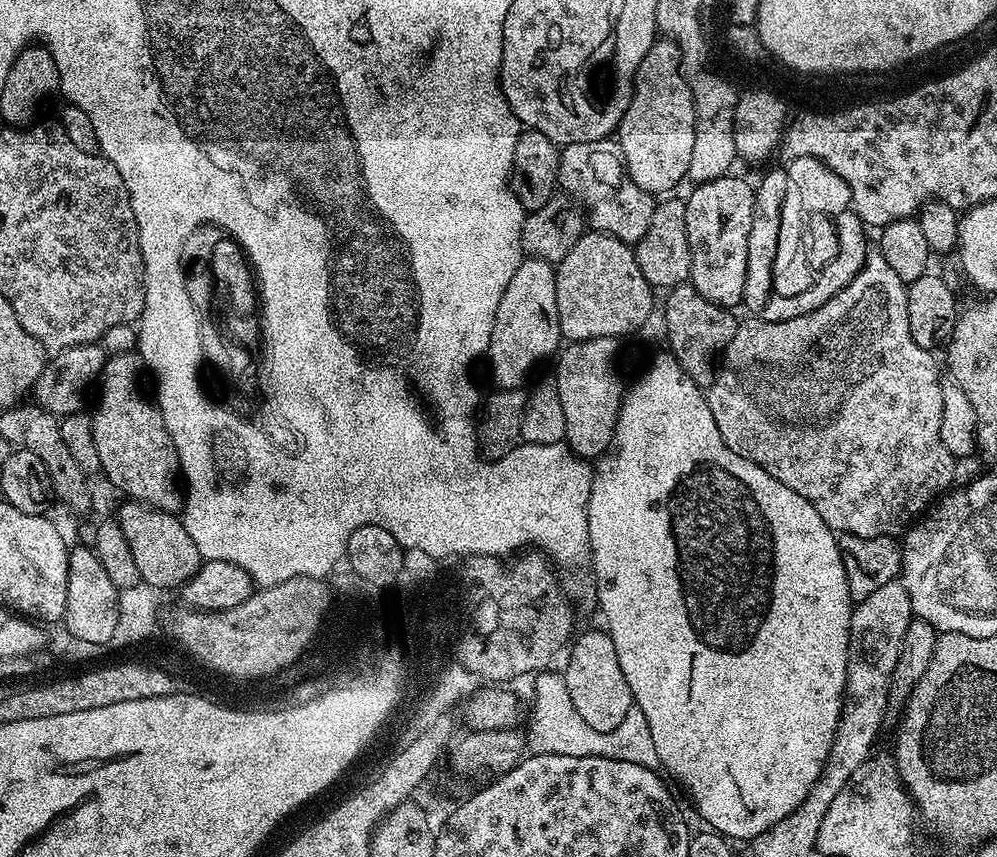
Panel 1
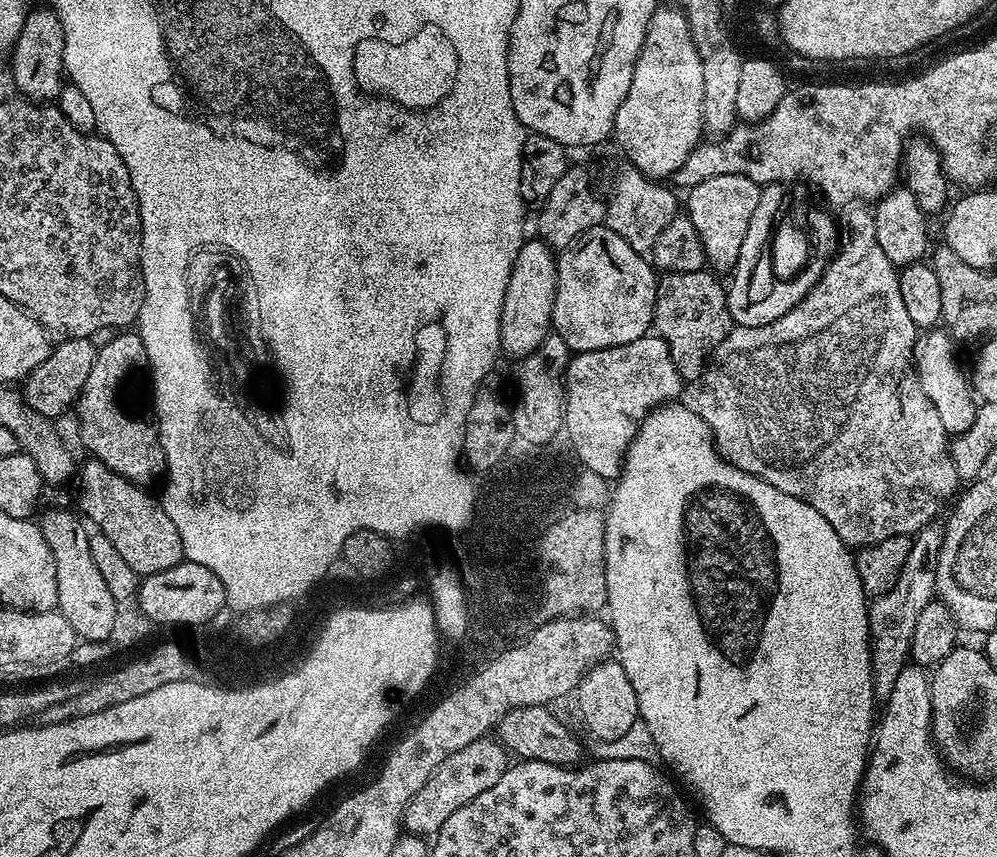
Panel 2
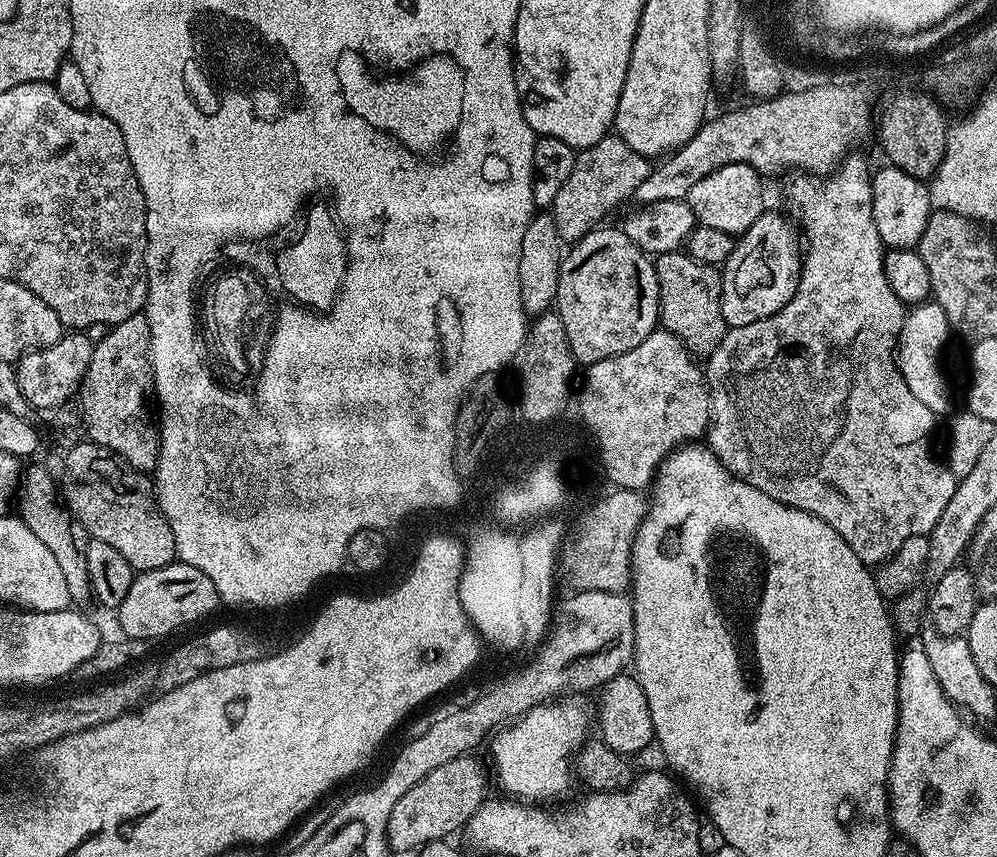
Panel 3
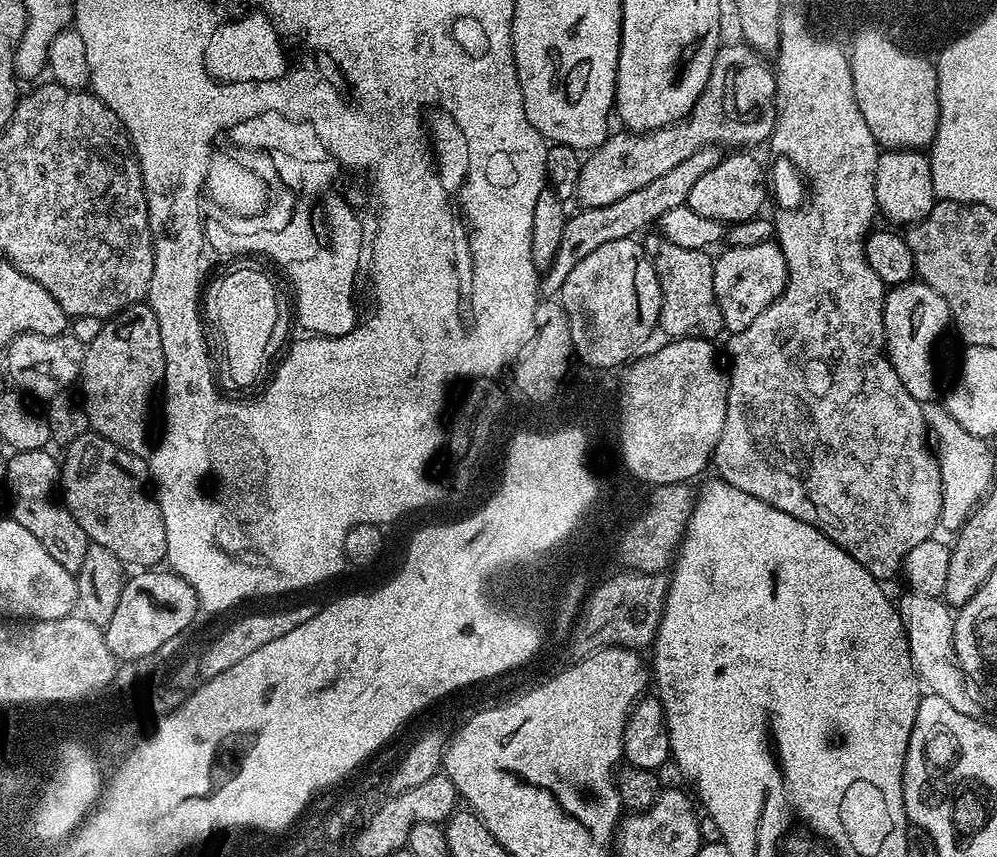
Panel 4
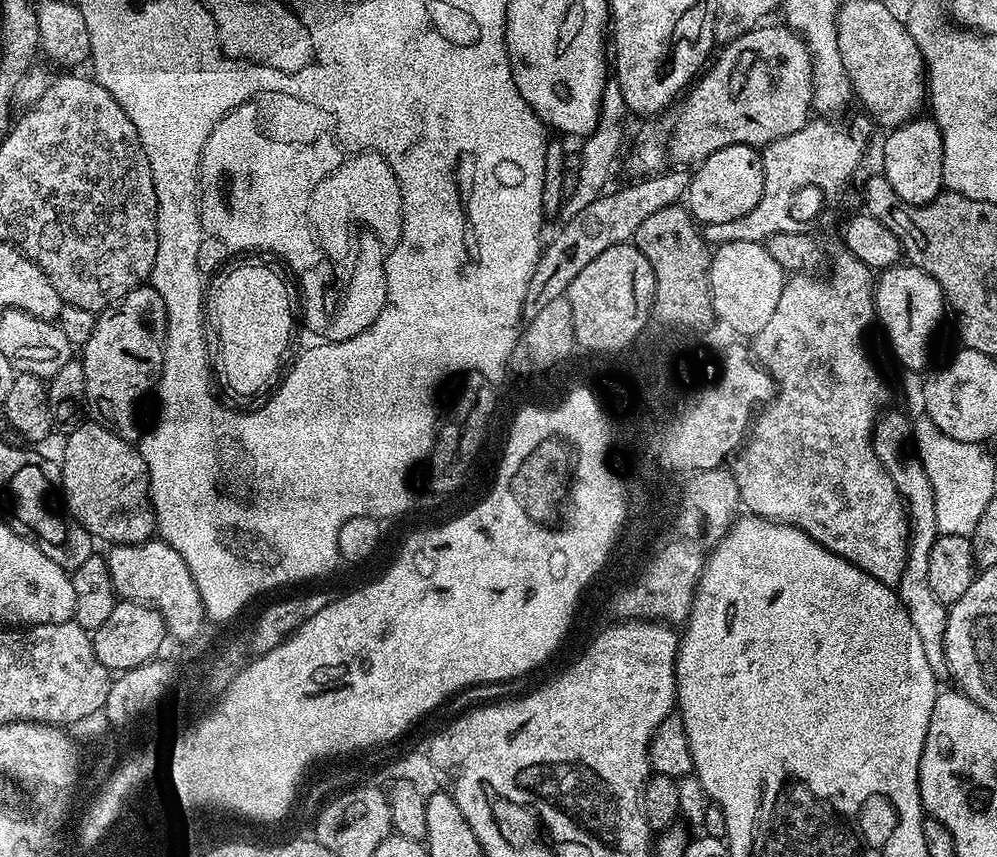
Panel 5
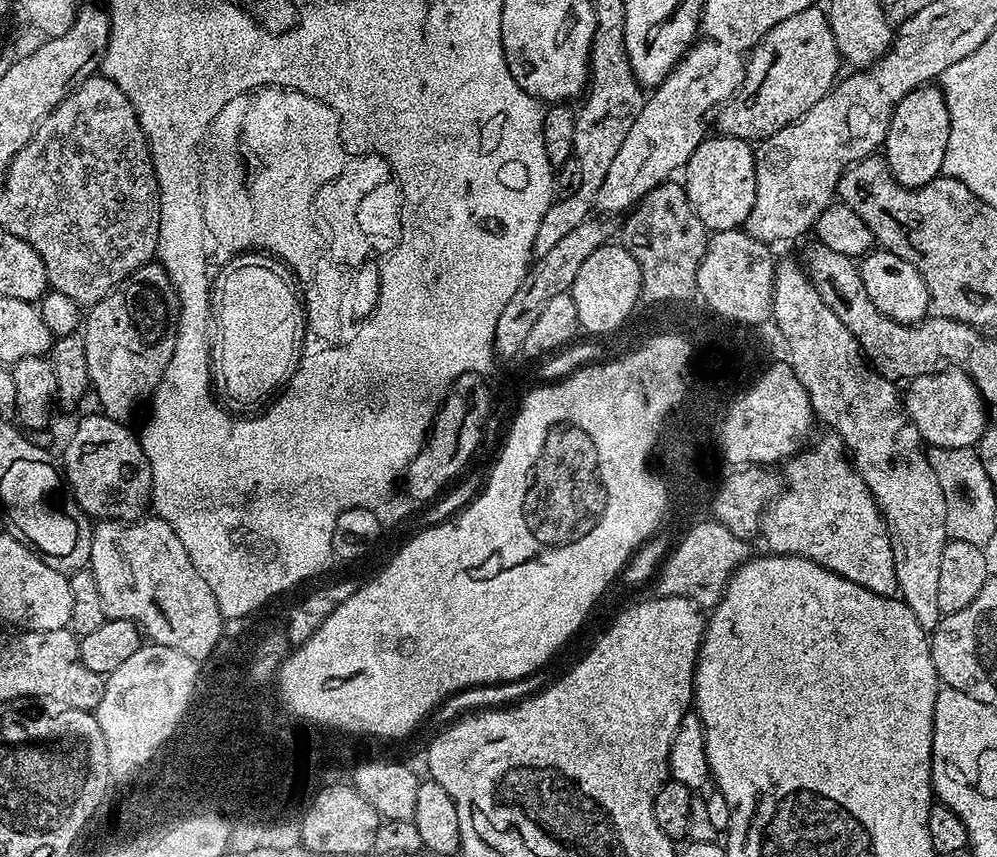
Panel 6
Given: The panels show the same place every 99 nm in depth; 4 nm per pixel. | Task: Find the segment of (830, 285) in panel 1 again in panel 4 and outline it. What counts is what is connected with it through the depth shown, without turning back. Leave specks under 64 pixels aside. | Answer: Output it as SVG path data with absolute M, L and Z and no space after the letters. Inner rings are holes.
M769 242L758 246L723 249L724 253L714 260L714 294L722 310L724 327L729 333L741 332L780 299L788 281L788 267L779 243Z

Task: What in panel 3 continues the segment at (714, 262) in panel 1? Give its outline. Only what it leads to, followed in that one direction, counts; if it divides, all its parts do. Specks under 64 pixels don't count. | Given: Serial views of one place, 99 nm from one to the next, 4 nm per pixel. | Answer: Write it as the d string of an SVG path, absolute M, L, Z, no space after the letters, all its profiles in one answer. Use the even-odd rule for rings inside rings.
M745 164L722 166L722 170L714 170L714 174L702 178L702 182L694 185L687 202L703 227L722 230L728 236L736 238L750 230L750 226L766 211L764 184L760 180L763 180L761 173Z

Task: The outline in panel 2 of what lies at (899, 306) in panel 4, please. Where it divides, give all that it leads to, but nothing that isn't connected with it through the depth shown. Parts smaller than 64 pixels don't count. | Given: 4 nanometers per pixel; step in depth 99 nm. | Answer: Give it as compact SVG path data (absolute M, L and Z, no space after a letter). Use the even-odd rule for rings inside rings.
M928 330L917 335L916 346L912 350L912 358L916 366L916 377L920 380L922 390L930 402L934 402L934 410L938 410L938 419L949 437L962 436L972 426L978 407L977 397L970 387L967 375L960 373L960 364L956 361L954 341L947 331Z

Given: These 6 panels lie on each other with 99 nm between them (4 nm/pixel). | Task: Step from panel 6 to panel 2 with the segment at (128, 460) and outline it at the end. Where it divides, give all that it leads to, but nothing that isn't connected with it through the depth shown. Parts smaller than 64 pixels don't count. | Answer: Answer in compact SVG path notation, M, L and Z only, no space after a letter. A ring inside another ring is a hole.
M88 458L79 465L78 480L80 476L80 508L79 511L90 521L91 527L97 532L104 532L106 538L110 538L110 543L118 549L118 554L122 554L123 560L129 564L130 570L134 570L136 575L143 578L170 570L170 566L181 563L184 560L184 547L182 538L178 538L178 530L174 522L170 522L170 514L166 514L164 507L160 505L159 499L151 496L147 487L131 484L122 474L114 474L114 470L106 467L101 460Z

